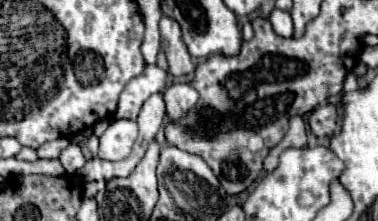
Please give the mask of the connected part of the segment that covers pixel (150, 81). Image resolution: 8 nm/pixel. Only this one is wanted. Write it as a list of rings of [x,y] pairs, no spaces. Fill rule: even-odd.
[[[156,64],[146,66],[144,72],[136,78],[132,78],[120,98],[118,98],[118,108],[114,112],[114,118],[128,118],[128,120],[136,120],[144,100],[148,96],[152,96],[154,92],[162,92],[166,84],[166,70],[158,68]]]

